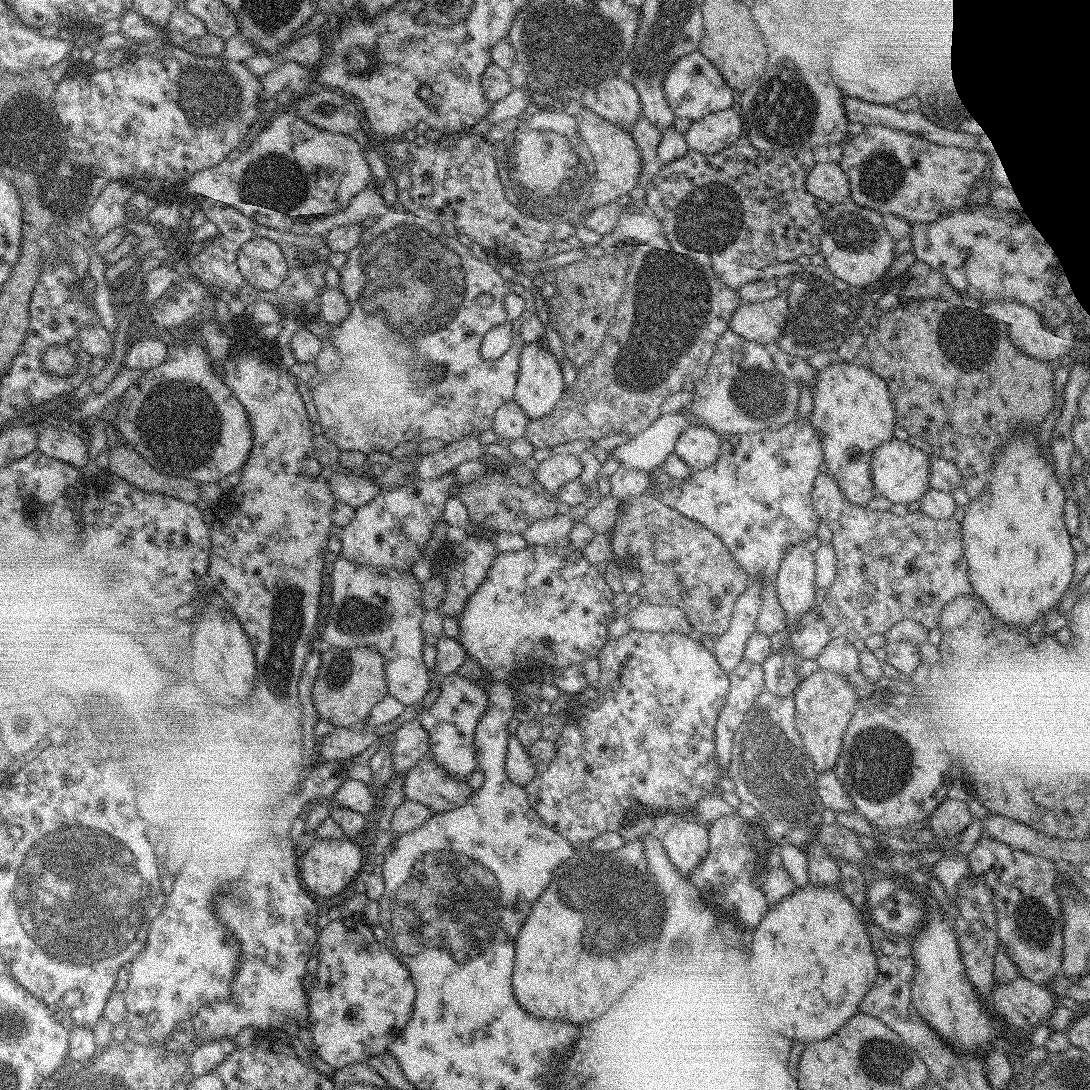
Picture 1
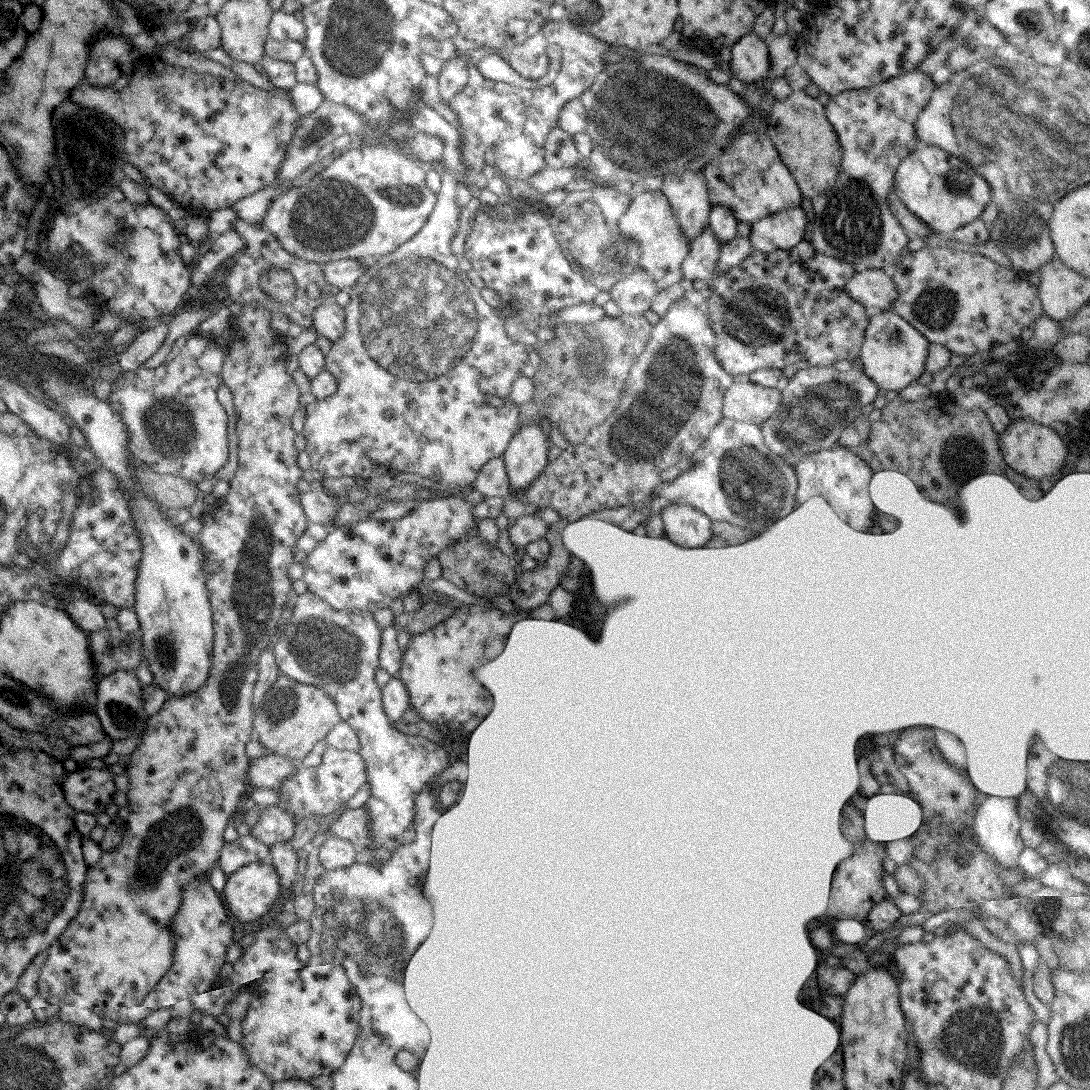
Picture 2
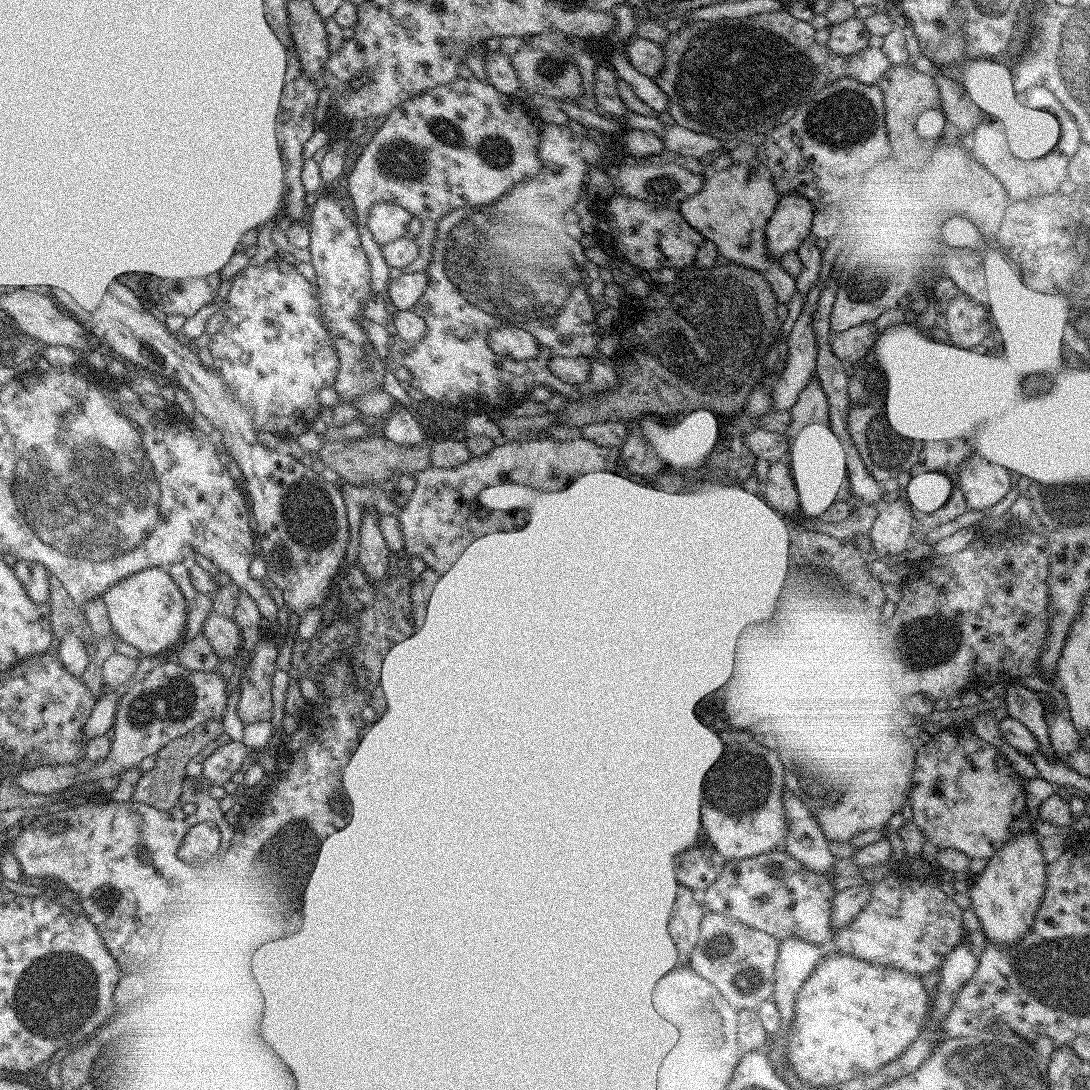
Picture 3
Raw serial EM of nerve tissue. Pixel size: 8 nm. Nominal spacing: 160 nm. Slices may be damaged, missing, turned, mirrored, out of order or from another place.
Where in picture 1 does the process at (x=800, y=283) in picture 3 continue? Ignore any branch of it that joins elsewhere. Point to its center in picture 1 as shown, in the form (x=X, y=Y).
(x=648, y=136)

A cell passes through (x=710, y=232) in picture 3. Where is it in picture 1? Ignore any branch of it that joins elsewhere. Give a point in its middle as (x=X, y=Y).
(x=619, y=164)

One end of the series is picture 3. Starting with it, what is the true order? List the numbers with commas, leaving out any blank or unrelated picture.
3, 2, 1

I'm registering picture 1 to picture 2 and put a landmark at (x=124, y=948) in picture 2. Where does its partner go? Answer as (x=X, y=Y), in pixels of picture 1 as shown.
(x=204, y=945)

